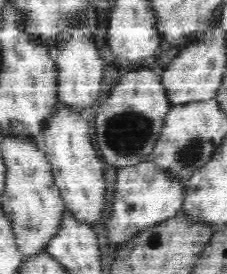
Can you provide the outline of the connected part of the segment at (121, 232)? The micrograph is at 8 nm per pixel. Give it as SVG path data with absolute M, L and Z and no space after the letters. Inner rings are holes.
M148 158L142 159L140 163L118 167L114 198L111 200L113 210L107 221L106 237L119 246L144 227L176 215L183 210L186 189L187 184L182 175L175 175L170 168L160 167L159 163Z

